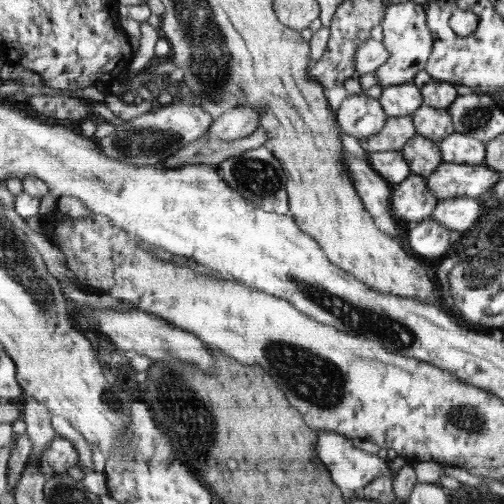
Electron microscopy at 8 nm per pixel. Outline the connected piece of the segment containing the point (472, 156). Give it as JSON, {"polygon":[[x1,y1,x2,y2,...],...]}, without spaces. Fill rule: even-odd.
{"polygon":[[455,132,438,144,443,162,470,166,485,164,487,144,476,138]]}

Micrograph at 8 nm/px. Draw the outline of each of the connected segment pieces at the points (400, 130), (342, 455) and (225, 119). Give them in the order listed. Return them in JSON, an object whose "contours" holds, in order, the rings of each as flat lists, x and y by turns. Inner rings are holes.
{"contours":[[[411,116,388,117,386,125,379,134,370,138,362,138,359,142,368,153,400,151,416,134]],[[326,430,317,431,318,454,322,462,327,463,328,471,332,474,336,486,343,490,361,491,370,482,378,478,388,478,395,480,395,476,389,468,389,462,383,454,372,455,366,453,352,444,352,439,348,439,338,432,326,432]],[[237,106,213,121,210,130,204,135,232,141,255,133,261,126,261,114,254,107]]]}

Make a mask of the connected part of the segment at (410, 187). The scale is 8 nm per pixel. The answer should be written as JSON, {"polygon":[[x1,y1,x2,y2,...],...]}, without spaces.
{"polygon":[[411,175,393,187,394,221,405,220,413,225,433,216,439,199,428,190,428,177]]}

